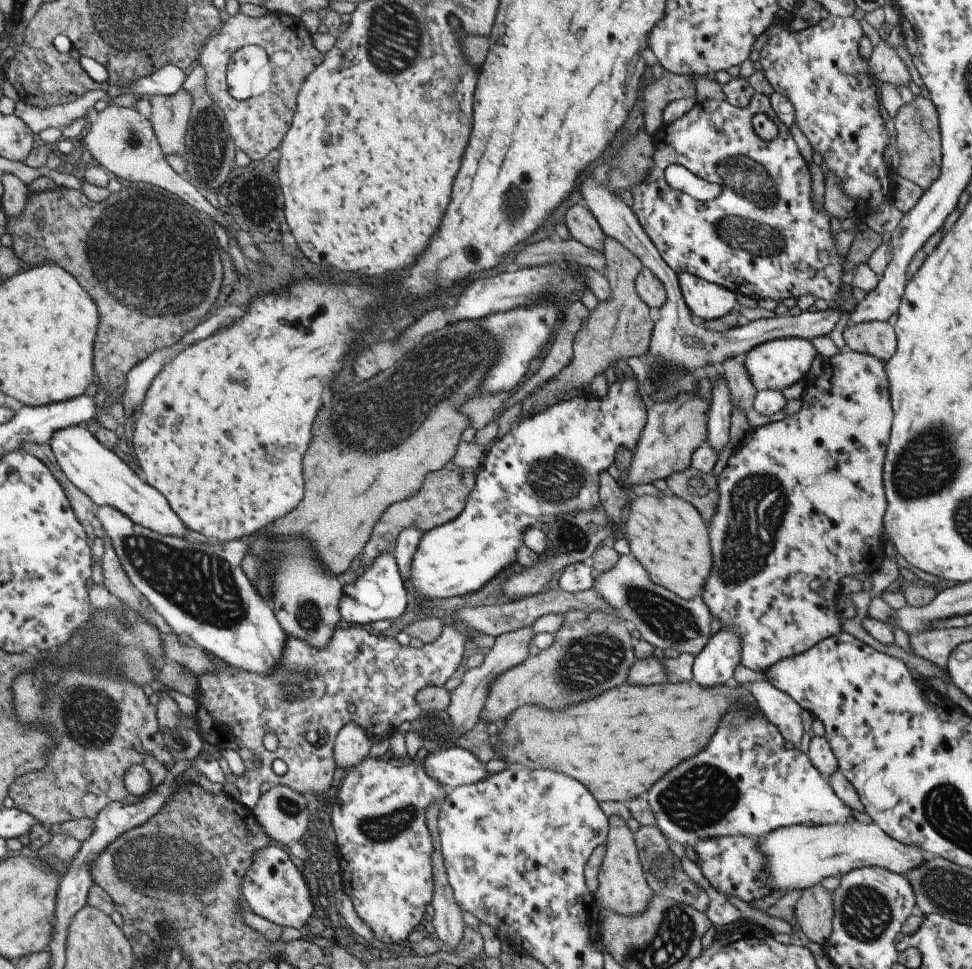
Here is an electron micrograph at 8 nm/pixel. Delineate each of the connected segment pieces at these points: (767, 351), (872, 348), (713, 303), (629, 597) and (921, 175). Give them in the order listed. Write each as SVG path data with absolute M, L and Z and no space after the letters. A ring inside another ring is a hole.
M799 337L775 339L750 350L744 364L757 392L765 389L782 391L804 377L809 377L809 370L817 353L811 341Z
M887 321L862 322L844 328L846 349L867 353L886 363L897 346L895 328Z
M678 273L679 286L695 319L718 319L733 311L736 294L690 273Z
M631 554L619 556L613 568L604 573L595 573L592 587L616 615L624 621L629 620L636 625L641 639L653 647L663 650L672 648L679 653L698 655L710 641L710 615L701 596L692 599L679 598L674 592L656 585L649 577L644 566Z
M919 95L910 104L904 104L898 110L894 120L898 132L897 151L901 161L897 174L915 183L922 191L927 191L940 177L943 160L941 133L935 105L930 98L923 98Z

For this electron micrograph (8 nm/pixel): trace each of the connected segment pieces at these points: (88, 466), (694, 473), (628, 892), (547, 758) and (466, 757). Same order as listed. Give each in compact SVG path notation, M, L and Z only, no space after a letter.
M85 425L58 430L51 440L53 454L60 469L76 488L82 490L97 506L110 506L132 520L133 524L164 537L185 539L188 528L174 513L166 498L142 482L112 450L105 448Z
M691 467L666 478L668 492L692 504L706 523L709 523L717 508L717 483L717 476L703 474Z
M614 816L609 819L609 832L605 846L605 856L598 874L599 888L594 894L600 910L606 909L618 915L638 915L644 912L654 892L644 877L643 867L639 860L633 833L626 821Z
M694 680L686 683L660 683L659 685L619 685L596 696L568 706L564 710L544 710L538 706L522 706L514 710L500 724L499 734L494 740L494 751L502 752L506 763L517 764L525 768L549 769L566 774L582 784L598 802L637 801L639 794L650 791L650 788L664 776L670 768L682 760L694 756L717 729L721 716L734 705L746 707L749 711L762 713L752 697L741 684L733 680L728 684L714 687L700 687Z
M456 746L427 753L421 766L429 778L449 789L475 784L489 775L478 758Z

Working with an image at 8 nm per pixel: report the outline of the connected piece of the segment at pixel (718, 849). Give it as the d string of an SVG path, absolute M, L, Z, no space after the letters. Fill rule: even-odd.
M728 836L697 843L694 850L698 855L698 866L710 885L722 895L726 897L726 894L732 894L751 904L771 892L767 886L769 875L763 870L765 861L757 848L759 842L747 837Z

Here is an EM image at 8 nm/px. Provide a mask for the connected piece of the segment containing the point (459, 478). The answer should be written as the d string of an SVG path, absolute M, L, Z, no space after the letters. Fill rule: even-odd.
M442 468L440 471L428 472L421 490L414 497L399 501L398 503L393 503L382 514L382 517L378 520L378 523L372 530L368 543L365 545L363 552L359 556L360 559L362 559L360 566L368 568L382 552L389 551L392 553L395 550L397 537L403 529L415 527L421 534L424 534L432 528L455 520L464 511L470 492L474 489L475 480L476 474L474 474L474 472L470 472L462 468L456 468L456 470L452 470L452 468Z

